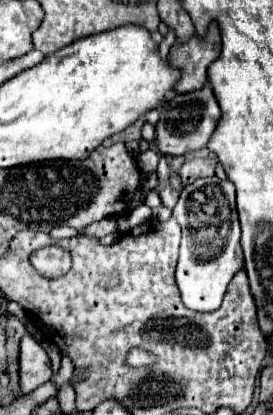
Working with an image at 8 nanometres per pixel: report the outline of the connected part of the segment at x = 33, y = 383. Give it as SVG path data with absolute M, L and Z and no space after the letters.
M23 336L21 340L21 356L19 356L19 382L21 392L29 394L41 384L49 382L53 376L51 362L41 344L31 336Z

